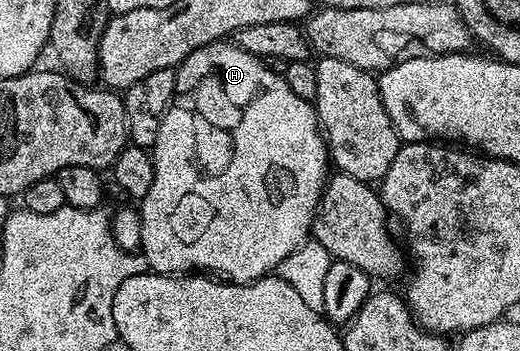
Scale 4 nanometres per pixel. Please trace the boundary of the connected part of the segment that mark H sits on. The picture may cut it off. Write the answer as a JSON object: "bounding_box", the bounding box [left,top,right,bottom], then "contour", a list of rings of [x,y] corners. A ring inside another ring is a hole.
{"bounding_box":[138,40,330,286],"contour":[[[221,40],[218,42],[212,42],[209,46],[203,46],[198,48],[194,52],[190,52],[190,56],[186,56],[186,60],[181,62],[176,70],[176,92],[170,103],[165,109],[163,118],[160,119],[160,127],[158,128],[158,136],[156,137],[155,144],[150,148],[152,155],[152,167],[154,168],[154,180],[150,184],[150,192],[146,192],[144,198],[139,199],[138,213],[140,215],[140,236],[138,239],[139,253],[144,256],[148,261],[148,269],[154,274],[170,274],[173,276],[183,276],[193,272],[207,272],[212,276],[219,276],[223,281],[229,284],[235,284],[237,286],[245,286],[248,282],[256,282],[260,278],[267,278],[275,271],[278,264],[282,264],[282,260],[286,260],[286,256],[290,256],[290,252],[294,252],[294,248],[298,248],[302,243],[309,241],[312,233],[312,221],[316,215],[316,209],[320,203],[320,197],[324,191],[324,183],[328,181],[330,177],[330,159],[328,156],[328,143],[320,129],[320,119],[316,116],[316,107],[312,102],[302,100],[302,96],[297,96],[290,89],[290,84],[286,84],[284,75],[276,73],[267,61],[263,58],[256,58],[250,52],[246,52],[239,44],[232,40]],[[204,121],[204,134],[208,139],[205,140],[204,146],[208,150],[220,150],[224,149],[221,154],[192,154],[192,125],[195,122]]]}

